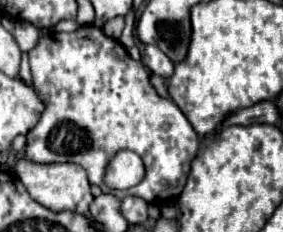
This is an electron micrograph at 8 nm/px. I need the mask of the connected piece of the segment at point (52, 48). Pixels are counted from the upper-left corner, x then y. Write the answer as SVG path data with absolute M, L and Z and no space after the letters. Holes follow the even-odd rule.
M82 25L74 33L44 35L38 45L28 51L28 61L32 69L32 87L44 103L44 111L40 121L26 133L26 159L34 163L78 163L86 169L92 185L98 185L102 193L112 193L120 199L136 195L148 203L162 203L180 197L190 173L190 163L200 149L198 135L178 105L154 91L150 85L150 71L140 61L134 61L118 41L106 37L96 25ZM122 149L132 149L142 157L146 177L132 189L116 191L104 185L104 171L110 159Z

